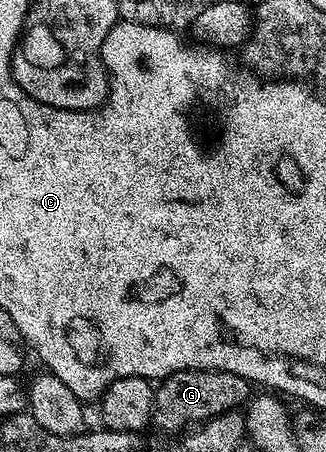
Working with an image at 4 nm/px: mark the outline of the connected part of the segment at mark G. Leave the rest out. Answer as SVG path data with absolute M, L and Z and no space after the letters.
M178 370L157 383L152 422L155 427L158 425L162 430L182 432L220 414L245 407L251 397L252 384L244 376L219 370Z

